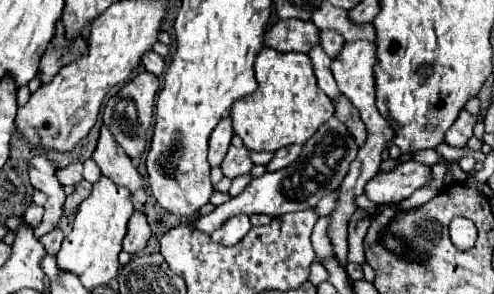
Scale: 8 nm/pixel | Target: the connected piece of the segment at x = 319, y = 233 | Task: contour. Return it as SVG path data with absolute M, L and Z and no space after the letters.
M328 216L320 218L314 226L314 232L312 232L312 246L314 246L314 252L316 252L318 260L334 256L332 244L330 244L330 238L328 238L326 230L328 230Z

